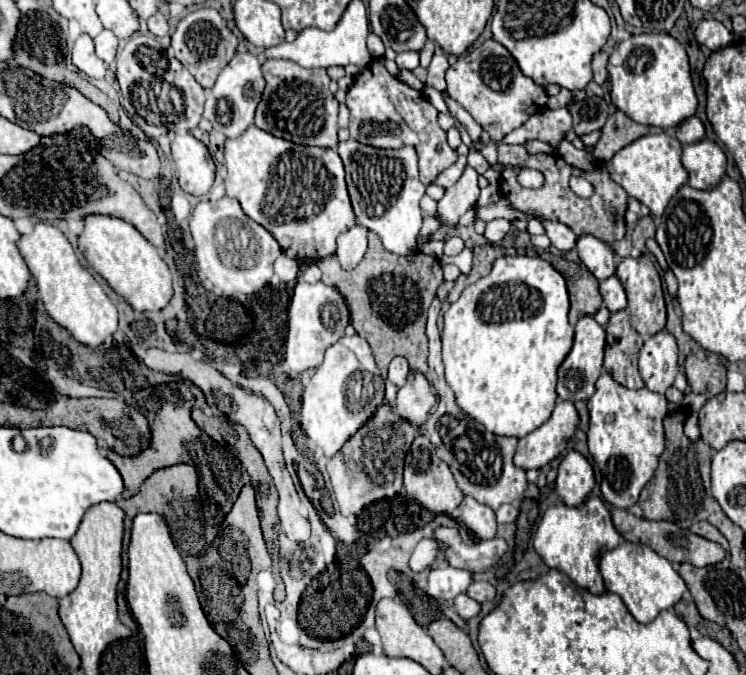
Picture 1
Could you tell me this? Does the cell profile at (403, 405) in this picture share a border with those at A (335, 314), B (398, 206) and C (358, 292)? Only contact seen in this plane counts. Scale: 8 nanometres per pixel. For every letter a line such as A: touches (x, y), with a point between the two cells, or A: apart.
A: apart
B: apart
C: touches (417, 371)

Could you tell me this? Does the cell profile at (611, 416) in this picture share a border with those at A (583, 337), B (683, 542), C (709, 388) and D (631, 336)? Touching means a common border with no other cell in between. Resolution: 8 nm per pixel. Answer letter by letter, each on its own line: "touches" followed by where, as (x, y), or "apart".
A: touches (595, 385)
B: touches (621, 507)
C: apart
D: touches (621, 383)

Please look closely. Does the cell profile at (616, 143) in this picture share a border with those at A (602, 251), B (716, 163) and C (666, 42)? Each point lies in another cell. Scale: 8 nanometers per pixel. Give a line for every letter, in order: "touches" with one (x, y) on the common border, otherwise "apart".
A: apart
B: apart
C: touches (633, 119)

